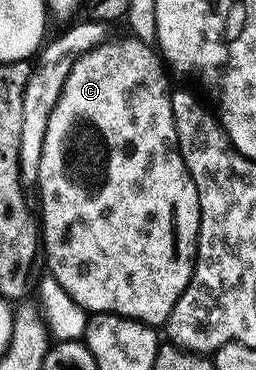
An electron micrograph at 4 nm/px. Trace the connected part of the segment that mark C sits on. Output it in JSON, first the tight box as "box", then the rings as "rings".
{"box":[39,38,201,326],"rings":[[[134,38],[127,40],[110,39],[105,44],[85,53],[77,62],[73,62],[73,70],[69,70],[69,78],[65,78],[65,86],[61,90],[61,98],[57,98],[57,106],[53,106],[53,114],[49,114],[49,126],[45,126],[45,146],[41,146],[41,162],[39,163],[39,200],[43,203],[43,222],[41,218],[41,252],[47,255],[46,271],[87,313],[112,312],[130,320],[152,326],[166,325],[169,314],[181,298],[185,286],[189,286],[191,275],[195,269],[195,251],[199,241],[199,223],[201,210],[197,198],[197,186],[189,174],[179,153],[177,130],[173,122],[173,106],[171,105],[172,89],[167,88],[167,76],[163,73],[164,61],[154,47]]]}

